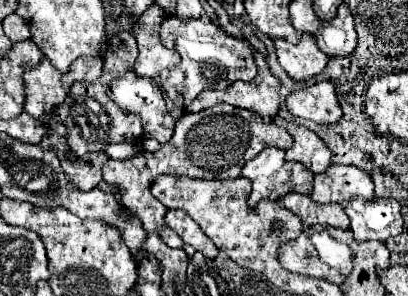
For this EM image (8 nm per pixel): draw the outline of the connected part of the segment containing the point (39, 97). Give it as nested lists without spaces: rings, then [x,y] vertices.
[[[41,57],[37,67],[23,75],[25,81],[25,111],[35,117],[43,119],[63,103],[69,87],[73,81],[68,81],[68,75],[62,74],[49,63],[47,57]]]

